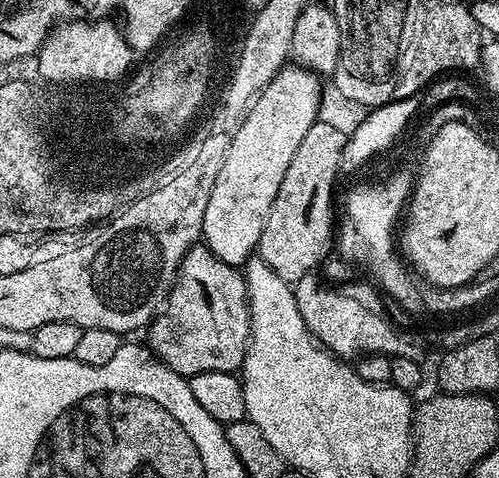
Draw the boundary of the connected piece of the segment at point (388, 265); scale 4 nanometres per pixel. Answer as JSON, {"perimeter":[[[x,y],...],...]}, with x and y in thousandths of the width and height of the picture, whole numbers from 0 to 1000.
{"perimeter":[[[804,351],[788,358],[772,377],[731,381],[707,391],[691,418],[697,469],[677,479],[671,521],[653,533],[647,550],[649,579],[671,594],[691,594],[683,590],[703,584],[709,573],[739,571],[747,592],[796,630],[804,646],[824,657],[854,644],[856,619],[838,579],[812,554],[810,542],[800,538],[792,521],[792,483],[832,381],[830,358]]]}

